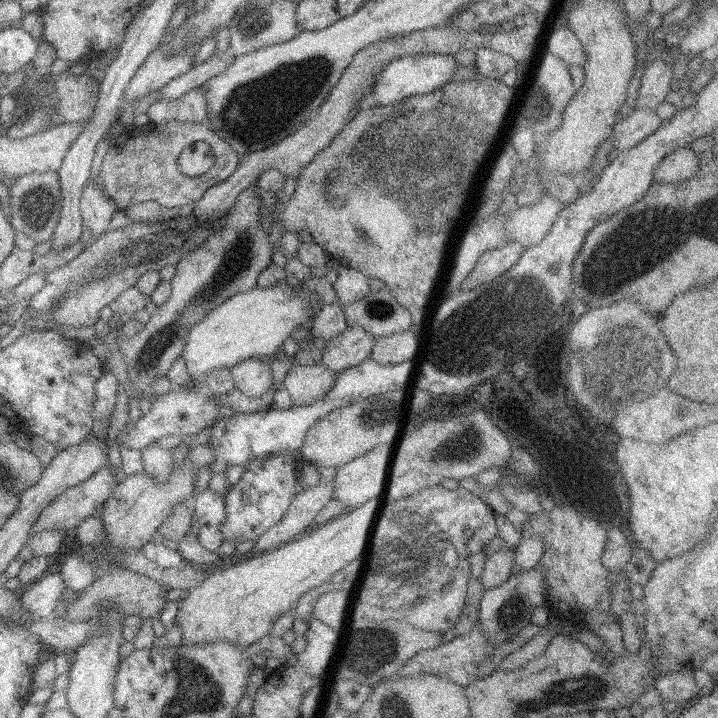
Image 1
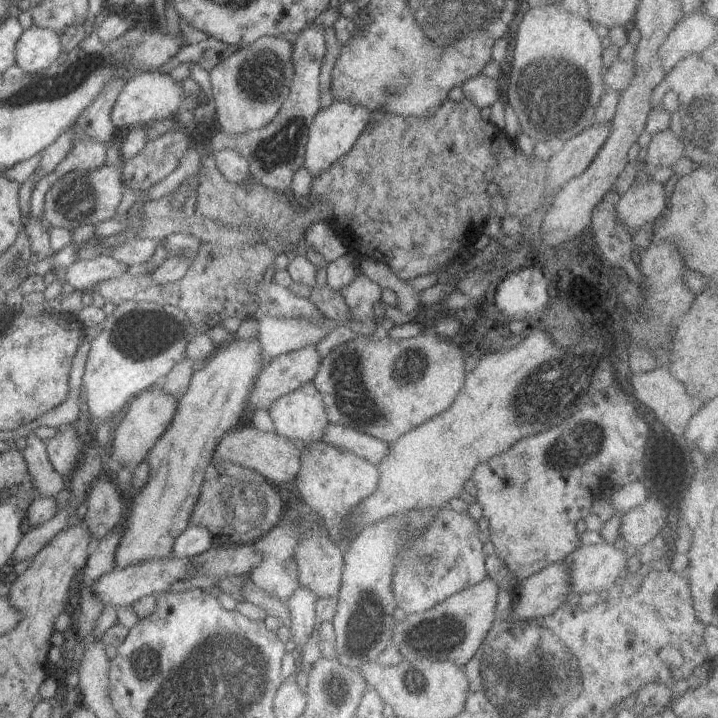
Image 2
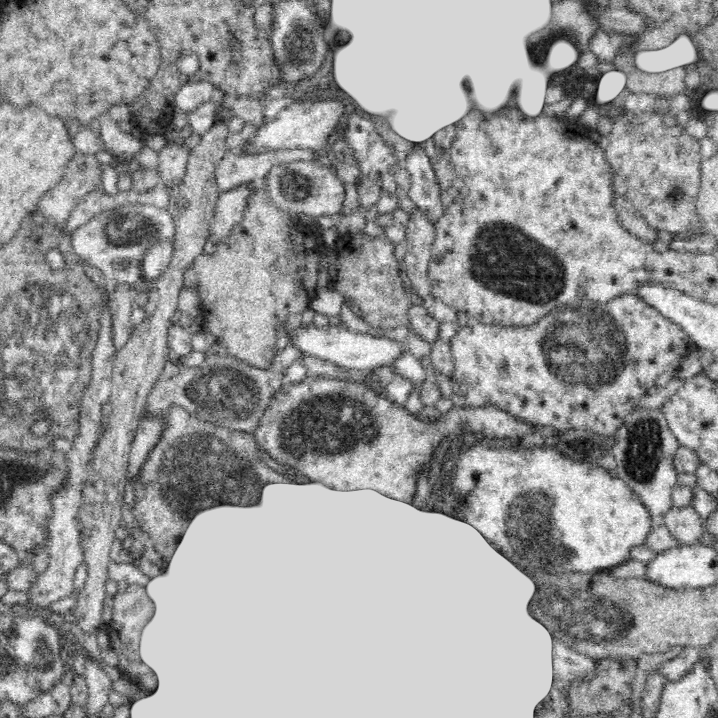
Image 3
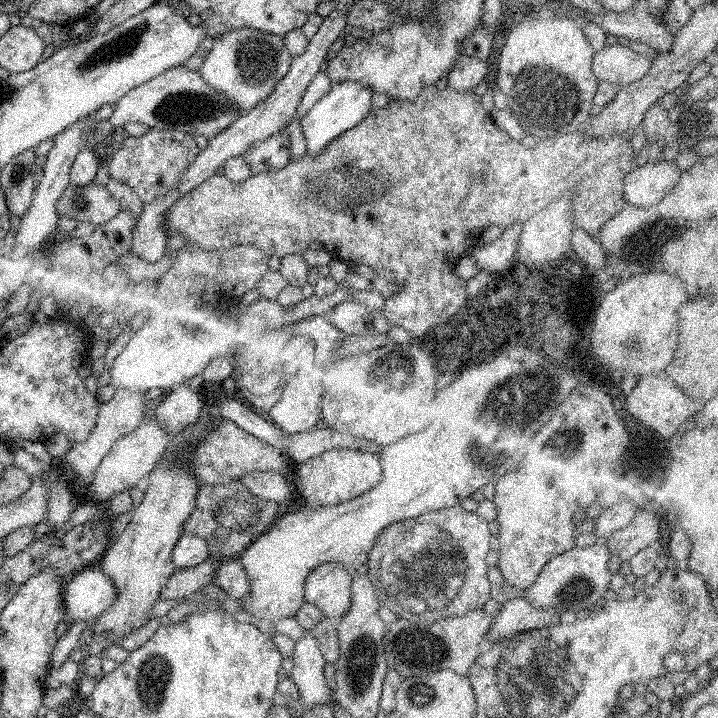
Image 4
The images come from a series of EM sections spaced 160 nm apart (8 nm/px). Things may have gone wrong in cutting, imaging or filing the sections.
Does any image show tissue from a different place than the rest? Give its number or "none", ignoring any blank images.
3

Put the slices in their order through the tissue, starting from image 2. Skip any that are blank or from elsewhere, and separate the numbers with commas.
2, 4, 1

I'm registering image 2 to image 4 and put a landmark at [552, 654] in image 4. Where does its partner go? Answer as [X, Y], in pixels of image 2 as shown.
[544, 651]

